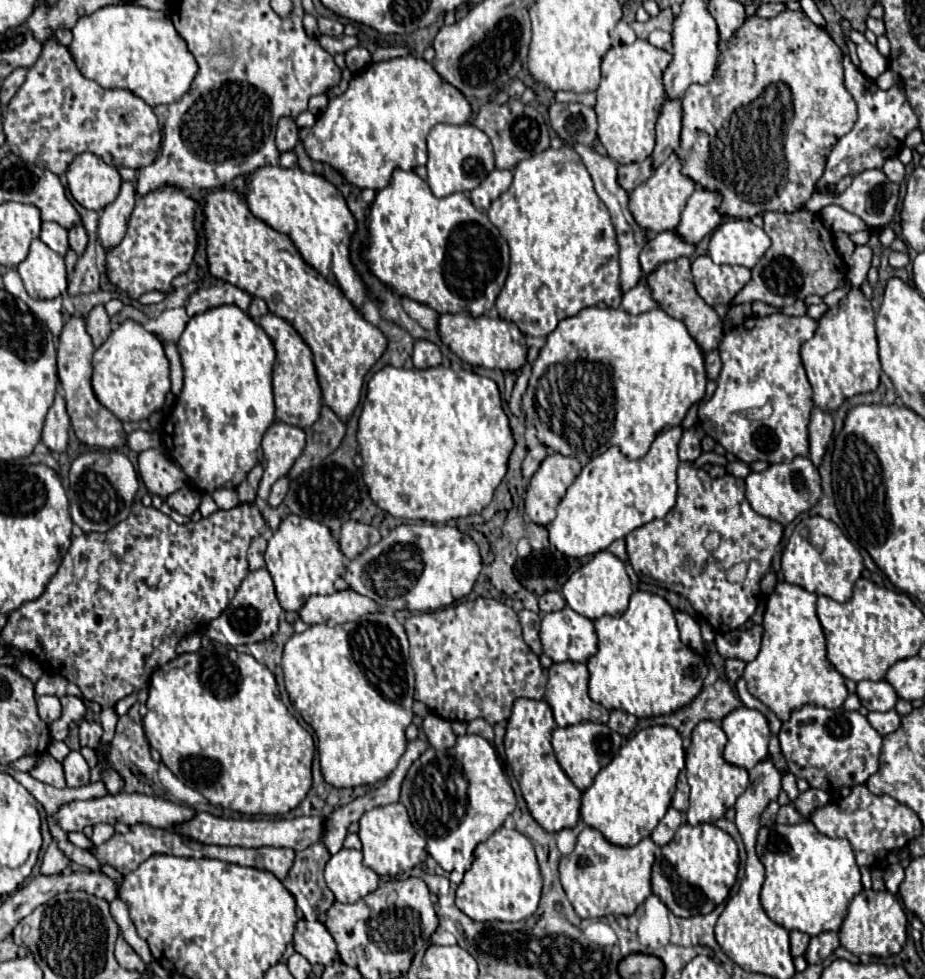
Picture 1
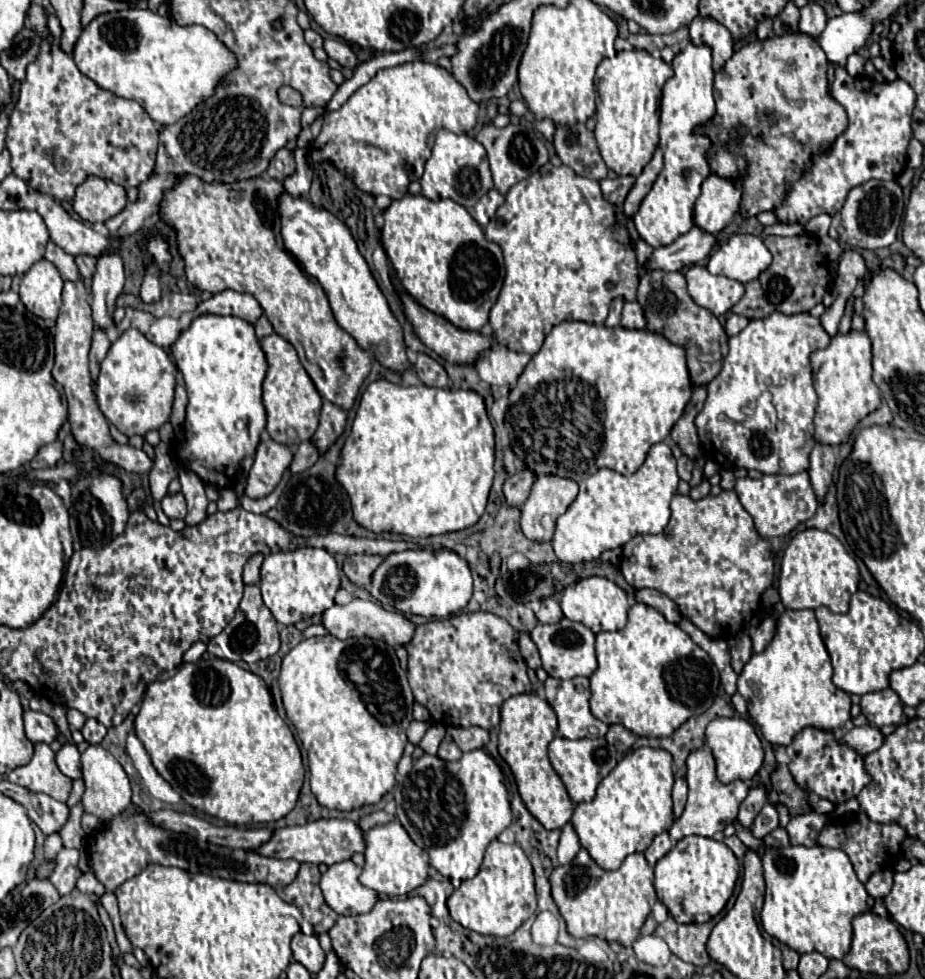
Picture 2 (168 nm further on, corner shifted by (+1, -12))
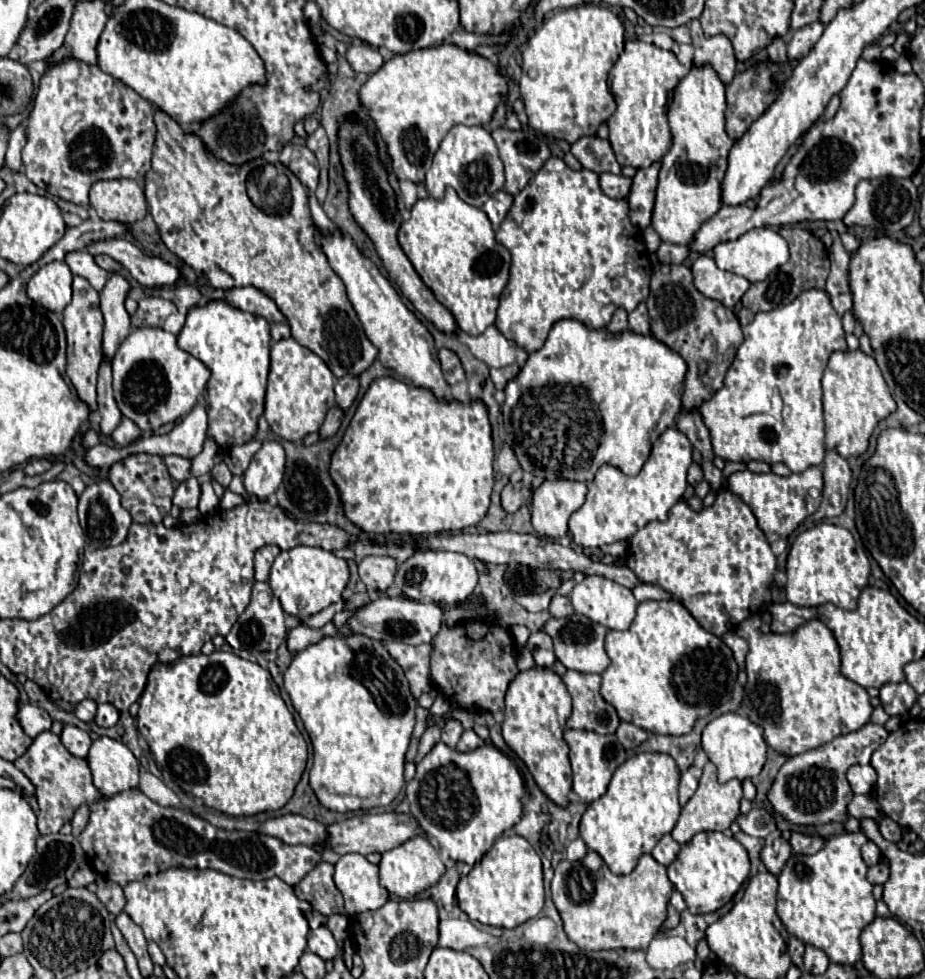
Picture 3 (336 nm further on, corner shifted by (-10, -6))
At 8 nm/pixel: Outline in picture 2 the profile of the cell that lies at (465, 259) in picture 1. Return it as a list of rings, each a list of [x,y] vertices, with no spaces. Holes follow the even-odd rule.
[[[406,192],[404,198],[394,200],[394,202],[384,210],[384,226],[380,228],[380,244],[382,244],[388,260],[390,260],[390,266],[394,268],[394,274],[396,274],[398,282],[402,284],[402,290],[404,290],[406,294],[410,294],[418,304],[422,304],[424,308],[428,308],[430,312],[434,312],[434,314],[438,314],[438,316],[444,316],[448,322],[452,322],[454,326],[458,326],[458,328],[462,328],[462,330],[476,330],[476,332],[478,332],[478,330],[488,322],[488,314],[490,314],[492,306],[496,304],[496,298],[498,298],[500,288],[502,288],[502,284],[504,284],[504,274],[506,274],[506,270],[504,270],[504,258],[502,258],[500,246],[498,246],[496,242],[486,240],[484,230],[480,230],[478,222],[468,214],[468,210],[466,210],[464,206],[460,206],[460,204],[454,202],[454,200],[438,200],[438,202],[432,202],[432,200],[424,198],[422,194],[410,196],[410,194]]]

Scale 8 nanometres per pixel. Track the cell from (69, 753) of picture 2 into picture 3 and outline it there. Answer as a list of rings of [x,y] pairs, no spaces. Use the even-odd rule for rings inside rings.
[[[63,724],[63,730],[59,734],[63,746],[73,754],[73,756],[79,756],[79,758],[87,758],[87,752],[91,748],[91,738],[85,730],[77,728],[77,726],[71,726],[71,724]]]

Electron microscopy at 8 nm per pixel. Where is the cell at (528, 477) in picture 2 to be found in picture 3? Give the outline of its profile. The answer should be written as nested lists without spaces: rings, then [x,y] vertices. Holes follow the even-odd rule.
[[[507,484],[501,492],[501,506],[505,512],[515,512],[523,506],[523,502],[531,496],[529,490],[521,488],[521,486],[513,486],[513,484]]]

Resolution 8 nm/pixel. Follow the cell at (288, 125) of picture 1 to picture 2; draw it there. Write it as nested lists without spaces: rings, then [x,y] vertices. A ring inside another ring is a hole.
[[[280,148],[272,158],[266,174],[274,180],[284,180],[284,176],[290,176],[292,172],[294,172],[294,154],[288,148]]]

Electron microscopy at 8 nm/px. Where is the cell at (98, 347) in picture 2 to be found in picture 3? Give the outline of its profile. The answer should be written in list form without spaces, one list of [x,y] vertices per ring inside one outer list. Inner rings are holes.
[[[103,362],[99,368],[99,380],[97,380],[97,412],[101,414],[101,432],[105,436],[111,436],[111,432],[121,422],[121,412],[115,404],[113,390],[111,390],[111,366],[109,362]]]

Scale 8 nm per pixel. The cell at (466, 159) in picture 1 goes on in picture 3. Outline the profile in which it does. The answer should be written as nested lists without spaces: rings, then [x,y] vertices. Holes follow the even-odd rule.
[[[453,126],[449,134],[443,138],[431,168],[425,176],[425,186],[431,198],[441,200],[445,194],[445,188],[451,186],[459,198],[475,208],[481,208],[491,194],[503,188],[503,162],[499,158],[497,146],[491,138],[491,134],[481,126]]]

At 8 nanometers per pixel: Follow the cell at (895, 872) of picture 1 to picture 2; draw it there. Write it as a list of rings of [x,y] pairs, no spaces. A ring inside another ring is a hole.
[[[888,870],[888,872],[876,872],[870,876],[870,880],[866,882],[866,890],[872,898],[884,898],[890,890],[892,890],[892,884],[894,884],[894,872]]]

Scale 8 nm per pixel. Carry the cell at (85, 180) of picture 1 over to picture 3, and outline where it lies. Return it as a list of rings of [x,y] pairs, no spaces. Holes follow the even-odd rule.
[[[99,180],[91,188],[91,206],[101,220],[135,224],[147,216],[145,194],[135,180]]]

